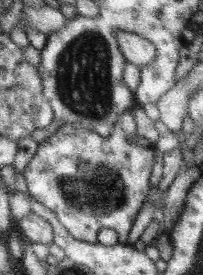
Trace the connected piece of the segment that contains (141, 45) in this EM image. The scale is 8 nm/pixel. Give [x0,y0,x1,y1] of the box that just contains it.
[116,30,156,68]

